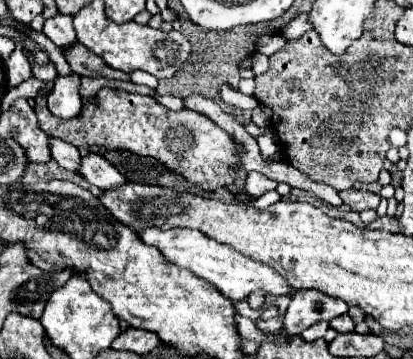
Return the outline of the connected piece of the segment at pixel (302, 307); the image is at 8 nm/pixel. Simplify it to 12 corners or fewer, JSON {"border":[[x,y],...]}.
{"border":[[300,290],[284,316],[284,330],[300,334],[314,322],[348,312],[346,302]]}

